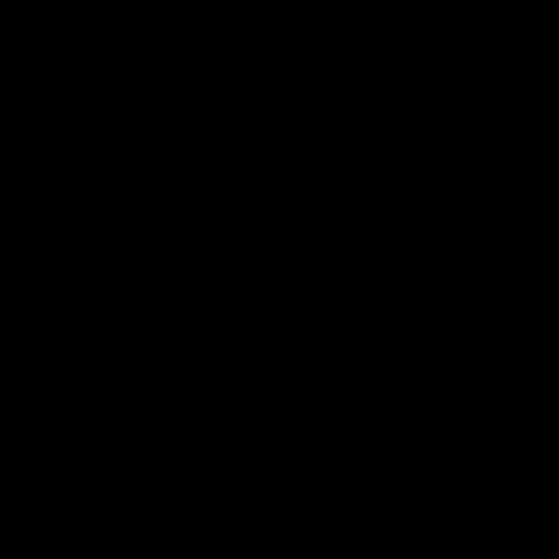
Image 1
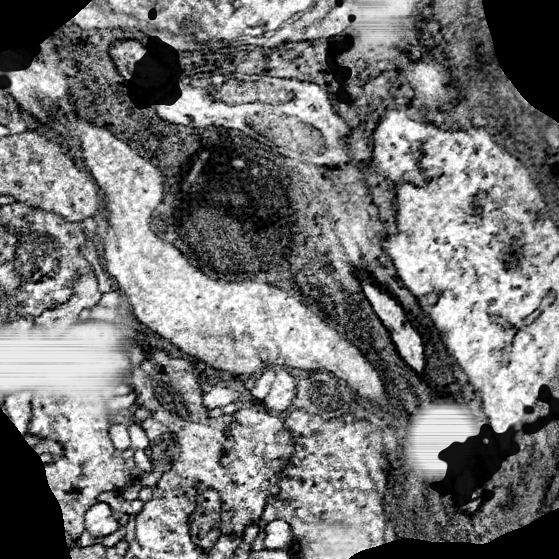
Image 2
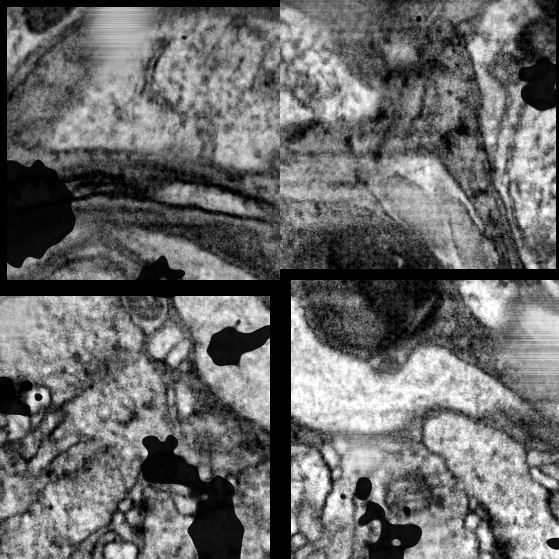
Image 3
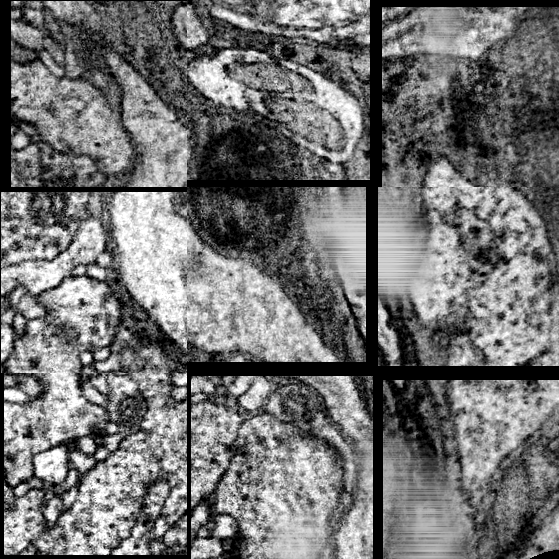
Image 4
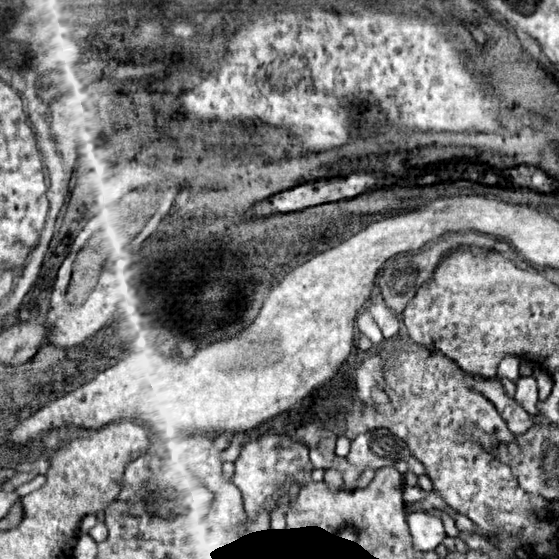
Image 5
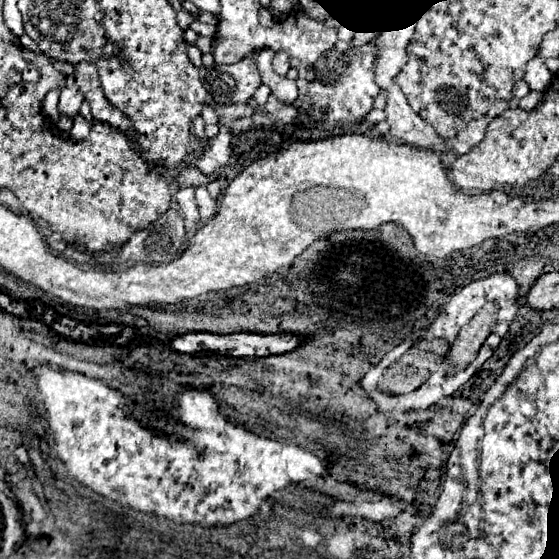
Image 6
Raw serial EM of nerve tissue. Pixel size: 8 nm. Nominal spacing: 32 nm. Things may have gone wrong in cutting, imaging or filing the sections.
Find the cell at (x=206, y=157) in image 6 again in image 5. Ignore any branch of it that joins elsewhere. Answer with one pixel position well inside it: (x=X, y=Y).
(x=367, y=375)

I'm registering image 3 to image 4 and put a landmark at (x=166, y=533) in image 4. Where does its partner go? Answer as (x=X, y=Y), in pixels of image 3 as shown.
(x=34, y=454)

